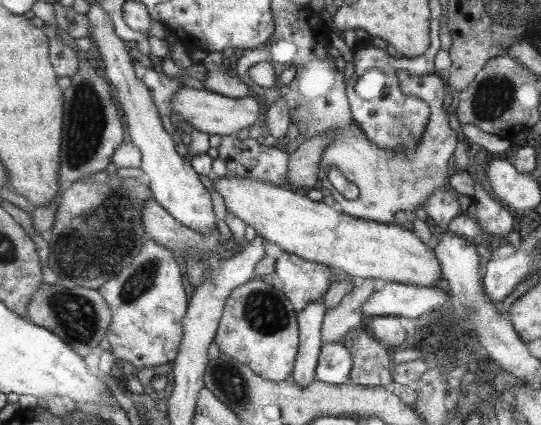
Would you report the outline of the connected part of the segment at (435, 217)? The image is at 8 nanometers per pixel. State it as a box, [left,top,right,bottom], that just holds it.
[425,187,461,230]

